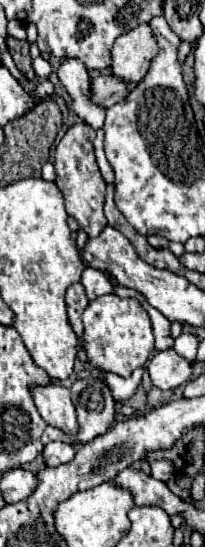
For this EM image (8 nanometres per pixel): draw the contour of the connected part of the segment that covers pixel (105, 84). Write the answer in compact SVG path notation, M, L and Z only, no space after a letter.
M99 75L91 83L91 103L101 109L109 109L115 103L123 101L127 93L127 85L121 79L115 79L113 75Z

